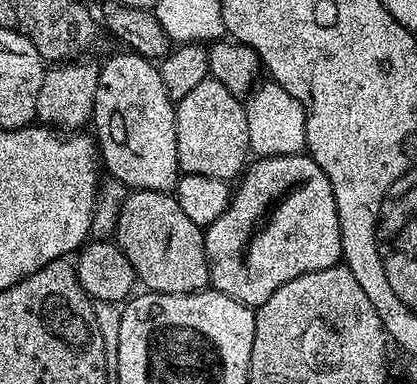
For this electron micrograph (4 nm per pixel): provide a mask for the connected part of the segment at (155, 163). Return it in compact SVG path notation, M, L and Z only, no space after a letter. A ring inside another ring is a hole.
M133 54L122 55L126 56L114 56L106 65L103 63L98 74L92 125L94 124L93 135L96 137L96 148L100 153L101 163L104 168L106 163L109 175L127 189L173 193L178 187L180 175L174 121L175 101L167 95L158 68L151 61Z

